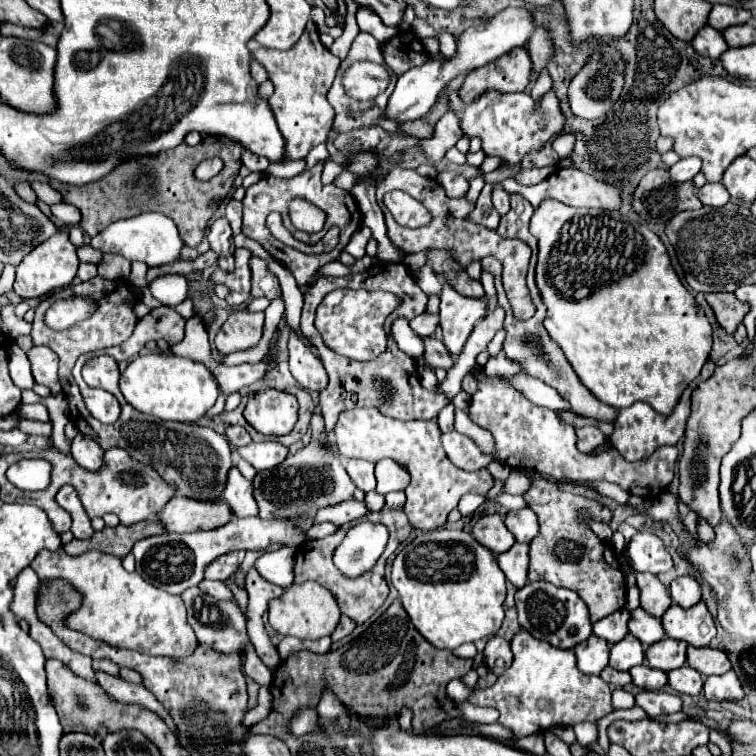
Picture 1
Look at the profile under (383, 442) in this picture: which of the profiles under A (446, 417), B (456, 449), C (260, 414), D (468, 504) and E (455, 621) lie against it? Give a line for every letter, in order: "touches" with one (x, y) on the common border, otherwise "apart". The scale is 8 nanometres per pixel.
A: touches (438, 425)
B: touches (453, 462)
C: apart
D: touches (469, 493)
E: touches (431, 529)

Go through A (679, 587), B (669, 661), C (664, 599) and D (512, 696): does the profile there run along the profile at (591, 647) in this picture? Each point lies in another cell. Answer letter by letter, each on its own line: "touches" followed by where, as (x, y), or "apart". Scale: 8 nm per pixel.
A: apart
B: apart
C: apart
D: touches (579, 668)

